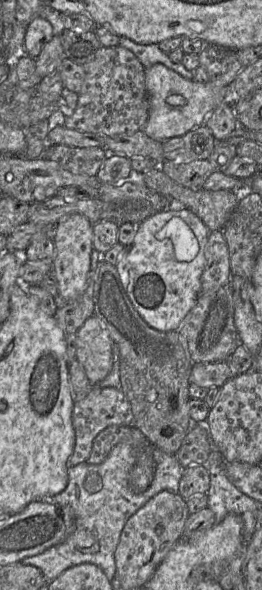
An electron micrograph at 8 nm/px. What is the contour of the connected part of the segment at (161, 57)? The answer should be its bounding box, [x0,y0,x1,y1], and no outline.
[119,37,193,80]

